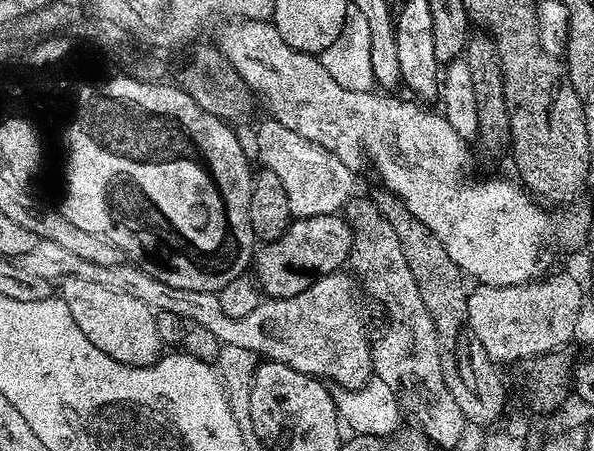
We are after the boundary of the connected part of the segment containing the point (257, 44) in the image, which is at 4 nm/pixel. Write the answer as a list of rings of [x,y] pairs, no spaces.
[[[247,19],[244,21],[226,22],[225,28],[221,31],[221,40],[219,46],[221,51],[227,57],[227,61],[231,61],[231,65],[235,65],[235,71],[239,73],[239,77],[243,77],[243,81],[251,88],[254,96],[258,100],[265,102],[268,114],[275,120],[282,122],[288,129],[294,133],[299,133],[300,137],[305,137],[309,142],[315,142],[323,149],[330,150],[344,165],[350,167],[354,172],[360,172],[360,167],[365,162],[369,162],[379,174],[385,178],[383,183],[384,190],[394,191],[407,205],[407,209],[411,209],[411,213],[415,213],[415,217],[419,217],[419,221],[423,221],[423,225],[427,225],[427,229],[431,229],[431,233],[435,233],[435,237],[439,237],[439,241],[443,245],[443,249],[447,249],[447,257],[451,257],[451,261],[455,261],[455,265],[459,265],[459,269],[464,271],[470,280],[476,281],[478,284],[486,287],[506,287],[507,285],[523,285],[531,283],[535,279],[542,278],[543,272],[546,270],[545,262],[548,261],[549,255],[545,252],[545,246],[551,243],[551,223],[545,220],[545,215],[536,207],[538,204],[534,198],[525,190],[524,186],[512,183],[509,179],[468,179],[465,176],[465,170],[469,167],[469,151],[466,140],[459,137],[459,133],[455,133],[455,129],[451,129],[451,125],[445,120],[444,114],[438,113],[436,110],[424,111],[420,102],[409,99],[396,99],[398,96],[393,93],[378,93],[376,90],[371,91],[352,91],[351,89],[343,89],[343,85],[339,85],[339,81],[334,81],[331,73],[327,73],[327,69],[323,69],[320,58],[317,55],[308,55],[305,51],[295,49],[291,45],[287,45],[287,41],[283,41],[283,37],[279,37],[279,29],[274,27],[272,22],[264,19]]]

